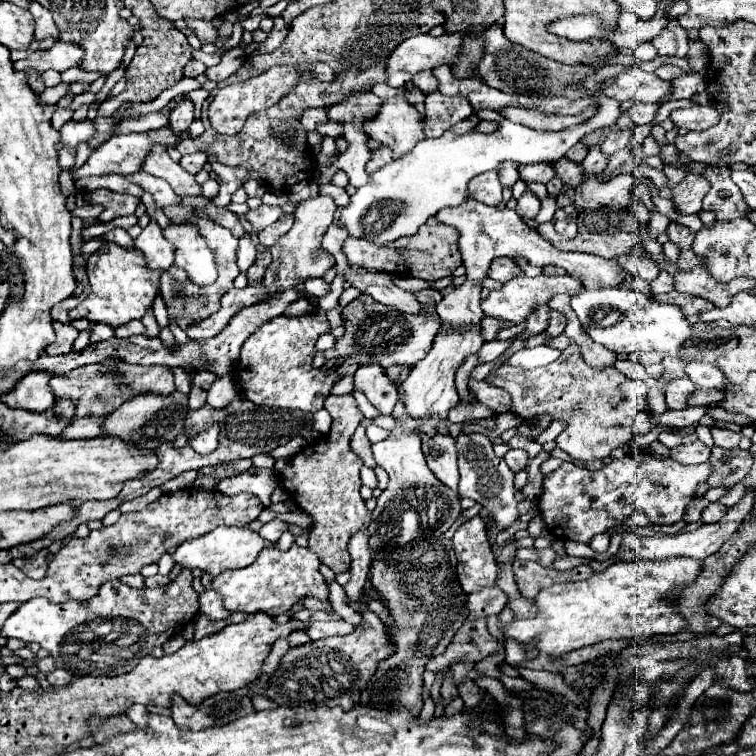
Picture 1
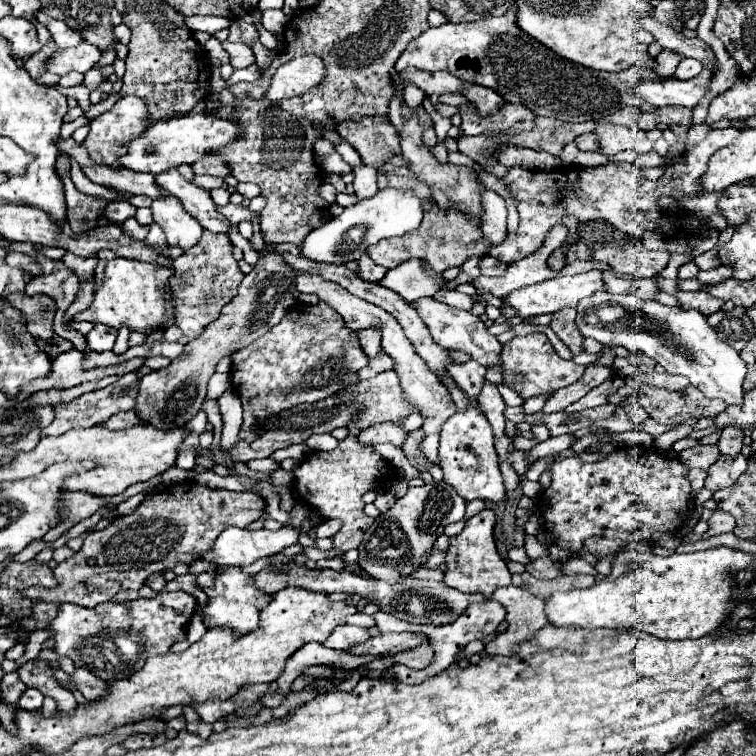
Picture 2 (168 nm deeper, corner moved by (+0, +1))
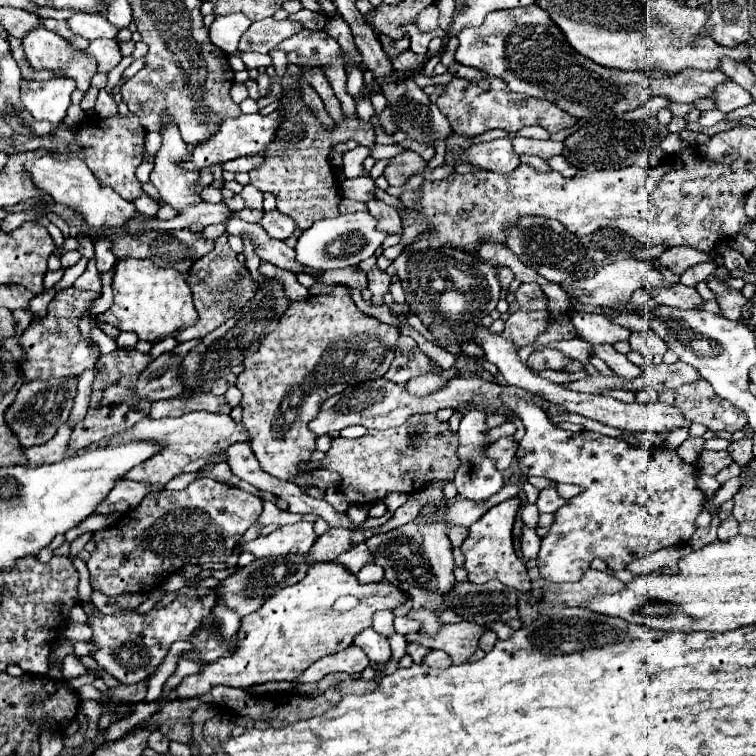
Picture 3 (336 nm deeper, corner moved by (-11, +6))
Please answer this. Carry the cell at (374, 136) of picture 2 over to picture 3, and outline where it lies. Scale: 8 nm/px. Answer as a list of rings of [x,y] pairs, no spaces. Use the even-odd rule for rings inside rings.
[[[404,149],[402,153],[398,153],[396,157],[390,159],[390,165],[384,169],[384,177],[388,179],[390,185],[398,187],[398,185],[404,185],[412,173],[416,173],[424,167],[426,167],[426,161],[418,153]]]

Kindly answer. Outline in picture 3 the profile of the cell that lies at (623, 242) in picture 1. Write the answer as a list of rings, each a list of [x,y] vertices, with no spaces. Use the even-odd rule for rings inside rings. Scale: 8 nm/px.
[[[668,247],[658,259],[654,259],[654,265],[658,267],[668,267],[672,273],[682,275],[688,267],[708,261],[706,253],[700,253],[698,249],[688,249],[688,247]]]

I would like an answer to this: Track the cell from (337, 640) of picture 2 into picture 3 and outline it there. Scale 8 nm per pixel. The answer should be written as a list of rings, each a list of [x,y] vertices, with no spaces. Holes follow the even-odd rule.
[[[372,627],[360,631],[356,637],[354,637],[354,643],[356,647],[360,647],[370,661],[374,663],[380,663],[380,661],[388,661],[390,659],[390,645],[388,645],[388,639],[380,633],[376,633]]]

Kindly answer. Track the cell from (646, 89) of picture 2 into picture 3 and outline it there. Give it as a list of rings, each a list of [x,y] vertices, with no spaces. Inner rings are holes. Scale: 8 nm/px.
[[[728,81],[726,85],[716,85],[716,93],[712,93],[710,99],[714,101],[716,109],[722,113],[730,113],[730,111],[754,101],[746,89],[742,89],[740,85],[736,85],[732,81]]]

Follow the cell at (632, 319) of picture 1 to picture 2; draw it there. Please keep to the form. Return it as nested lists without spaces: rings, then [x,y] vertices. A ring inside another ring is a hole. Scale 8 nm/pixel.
[[[597,292],[577,304],[575,322],[585,338],[595,338],[605,346],[625,346],[629,352],[645,352],[659,366],[663,366],[665,372],[689,378],[689,382],[707,398],[719,398],[737,406],[743,404],[741,386],[747,374],[747,364],[731,344],[717,338],[717,332],[707,324],[707,318],[697,314],[697,310],[669,308],[655,300],[645,302],[633,294],[615,296],[609,292]],[[663,330],[671,334],[669,342],[661,336]]]

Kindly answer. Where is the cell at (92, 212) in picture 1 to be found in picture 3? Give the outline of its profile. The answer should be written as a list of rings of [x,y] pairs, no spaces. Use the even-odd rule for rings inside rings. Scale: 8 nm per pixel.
[[[142,195],[140,199],[136,199],[136,201],[134,201],[134,205],[136,205],[138,213],[148,215],[148,217],[156,215],[156,211],[158,211],[158,203],[156,203],[156,201],[152,201],[148,195]]]

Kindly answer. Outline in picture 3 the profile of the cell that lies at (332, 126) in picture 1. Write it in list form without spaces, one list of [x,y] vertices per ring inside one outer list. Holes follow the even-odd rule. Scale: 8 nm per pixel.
[[[372,145],[370,147],[370,157],[372,159],[390,159],[394,155],[398,155],[400,151],[404,151],[402,145]]]

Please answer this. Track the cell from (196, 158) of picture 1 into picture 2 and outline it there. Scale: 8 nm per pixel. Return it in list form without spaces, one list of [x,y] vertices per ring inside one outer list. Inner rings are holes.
[[[205,156],[199,164],[193,164],[195,174],[209,174],[209,176],[217,176],[217,178],[227,178],[231,174],[231,168],[227,166],[225,158],[219,156]]]

